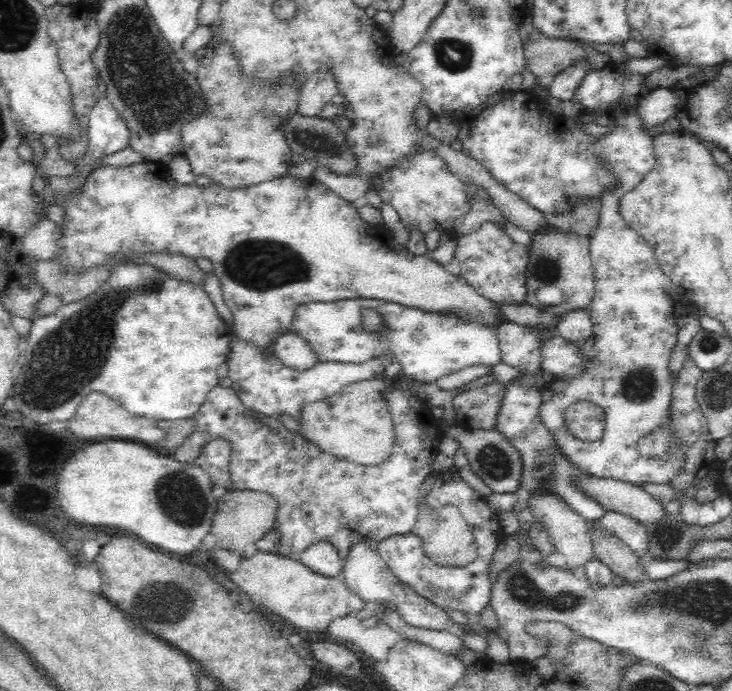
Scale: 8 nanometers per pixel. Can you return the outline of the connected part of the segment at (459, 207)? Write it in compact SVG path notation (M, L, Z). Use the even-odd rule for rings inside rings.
M418 152L380 178L384 186L378 190L378 196L384 204L390 204L398 212L398 218L406 228L412 226L424 234L430 230L442 230L448 234L454 232L454 222L472 210L472 204L466 196L468 186L454 172L450 172L444 158L440 158L436 152Z

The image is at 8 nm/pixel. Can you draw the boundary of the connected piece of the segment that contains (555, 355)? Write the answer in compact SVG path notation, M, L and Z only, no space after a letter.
M554 336L542 344L540 366L546 374L554 374L554 378L574 378L584 372L584 356L580 354L580 346L564 340L562 336Z

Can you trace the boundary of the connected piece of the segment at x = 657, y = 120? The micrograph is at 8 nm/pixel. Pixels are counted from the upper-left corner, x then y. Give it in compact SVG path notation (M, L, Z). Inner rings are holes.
M658 88L646 94L638 104L638 116L642 124L646 126L658 126L668 122L670 118L676 118L676 104L678 94L674 94L674 88Z

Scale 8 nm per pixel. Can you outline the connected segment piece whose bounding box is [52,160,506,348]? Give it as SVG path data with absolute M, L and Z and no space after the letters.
M146 162L144 164L130 164L130 166L98 166L90 172L88 180L84 182L84 188L82 188L82 194L76 196L76 198L60 198L56 194L56 200L52 200L52 204L60 204L64 208L64 220L62 224L58 226L58 230L64 230L62 236L58 238L58 256L54 260L60 260L66 268L74 268L74 270L88 270L88 268L94 268L94 266L100 266L100 264L108 264L110 270L114 264L118 262L138 262L134 256L128 256L128 254L146 254L146 252L178 252L178 254L184 254L192 260L196 258L208 258L214 266L214 274L220 278L220 284L222 284L222 294L224 294L224 302L230 306L232 310L232 316L234 316L234 326L230 326L230 330L234 332L236 338L240 340L246 340L246 342L252 342L256 344L258 348L274 348L276 346L276 340L286 334L290 330L290 324L292 324L292 318L294 318L294 312L300 304L332 304L332 302L348 302L348 300L358 300L358 298L380 298L384 302L398 302L402 304L404 308L420 308L420 310L426 310L426 312L440 312L440 314L456 314L458 318L462 320L468 320L468 322L474 322L474 324L482 324L482 326L490 326L490 328L498 328L500 324L504 324L506 320L502 318L502 312L500 312L500 304L498 302L492 302L488 298L484 298L482 294L478 294L468 282L464 282L460 276L454 276L450 274L440 262L428 258L428 254L424 256L414 256L408 246L402 246L394 240L394 236L390 234L390 230L386 230L384 226L374 226L366 220L360 218L358 210L348 204L346 200L342 200L336 192L332 192L326 184L318 182L314 176L310 178L294 178L294 176L280 176L280 178L274 178L274 180L268 180L268 182L260 182L256 186L244 186L244 188L236 188L236 190L230 190L230 188L222 188L218 184L210 184L210 186L198 186L198 184L192 184L192 186L184 186L180 184L178 180L172 178L170 174L170 168L168 164L162 164L162 162Z

